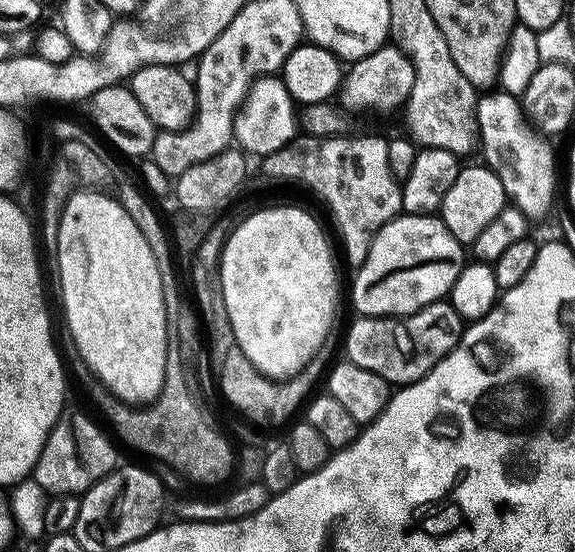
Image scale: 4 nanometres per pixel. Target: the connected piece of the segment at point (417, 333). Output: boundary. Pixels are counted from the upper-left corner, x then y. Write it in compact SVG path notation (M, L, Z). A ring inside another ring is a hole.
M451 301L432 302L413 314L403 316L360 316L348 330L348 339L344 346L348 349L347 361L358 364L358 368L366 368L366 372L374 372L382 376L389 384L407 384L417 382L433 370L444 357L460 342L460 336L466 326L460 313L452 307Z

